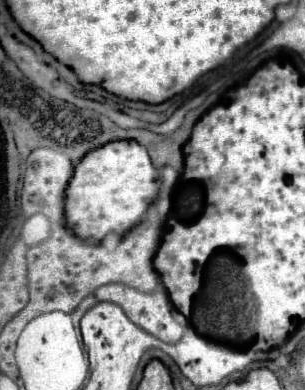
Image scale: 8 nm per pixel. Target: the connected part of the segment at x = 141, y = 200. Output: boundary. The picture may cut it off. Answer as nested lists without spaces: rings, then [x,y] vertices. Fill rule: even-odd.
[[[115,140],[111,144],[105,144],[103,148],[97,148],[93,152],[89,152],[75,166],[73,178],[71,178],[67,194],[65,194],[65,222],[67,222],[67,228],[73,230],[73,234],[83,238],[83,240],[87,240],[87,238],[103,240],[109,232],[125,234],[135,224],[139,224],[141,216],[153,204],[157,194],[159,194],[159,172],[153,168],[147,150],[133,140]]]

